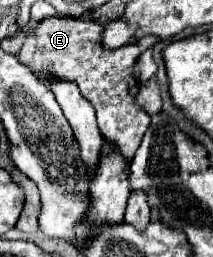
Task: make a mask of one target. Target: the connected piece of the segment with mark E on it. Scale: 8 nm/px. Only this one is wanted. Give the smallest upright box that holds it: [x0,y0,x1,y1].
[17,16,158,162]

